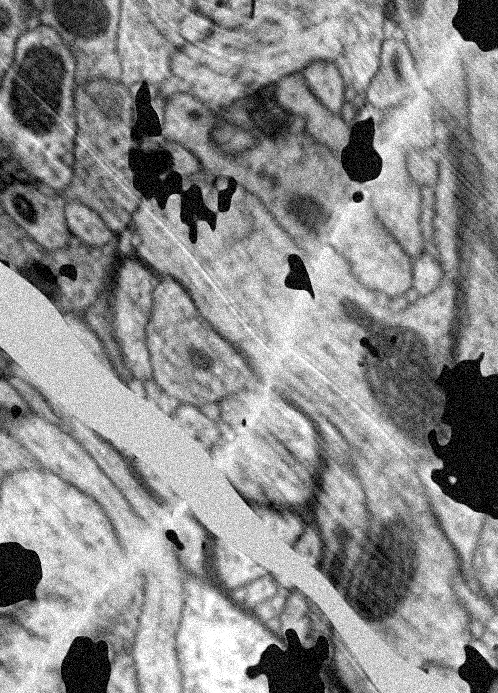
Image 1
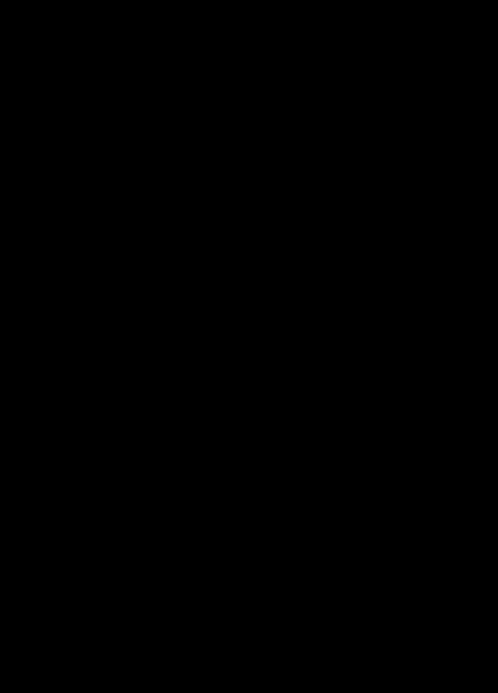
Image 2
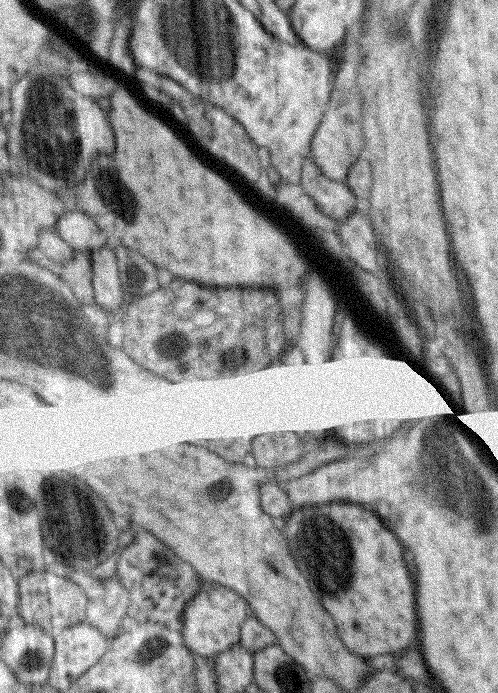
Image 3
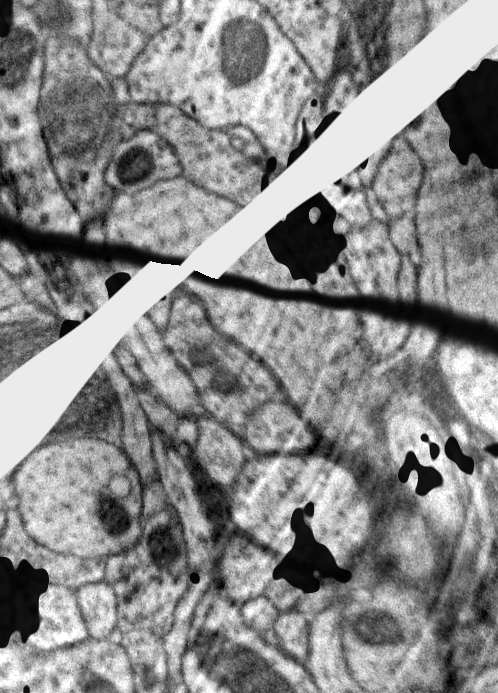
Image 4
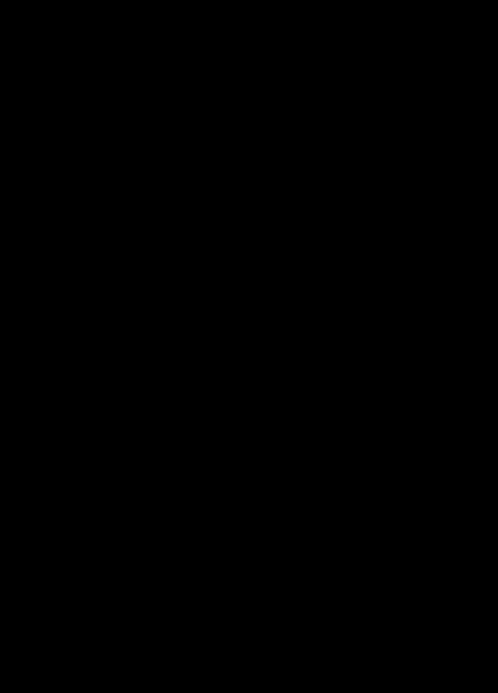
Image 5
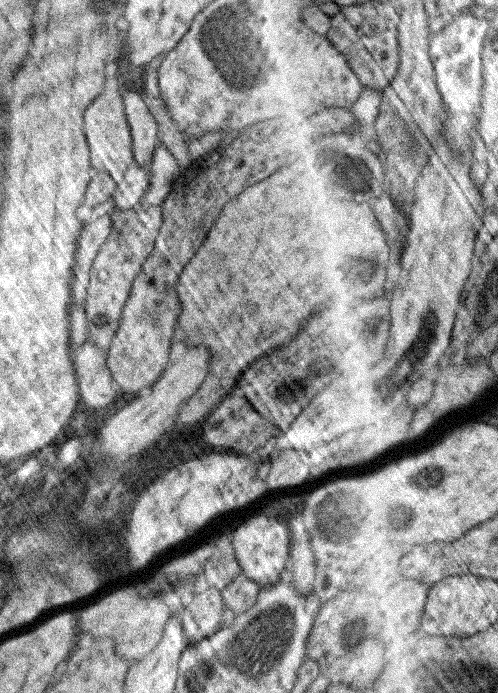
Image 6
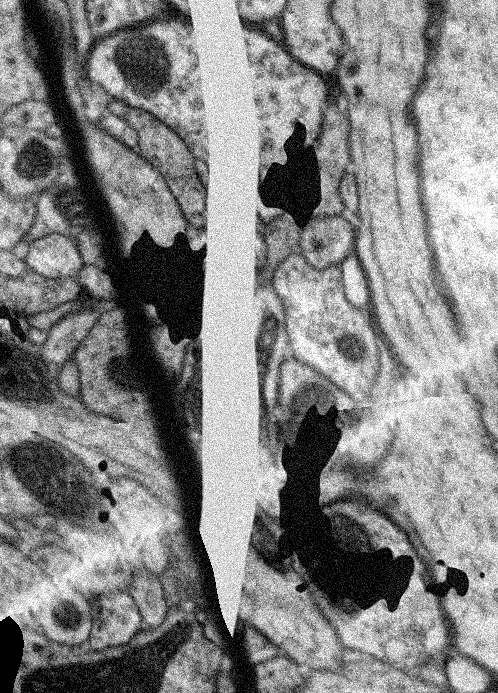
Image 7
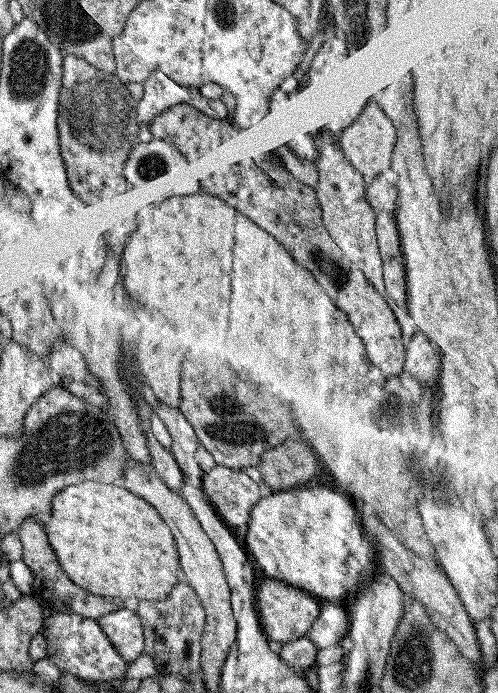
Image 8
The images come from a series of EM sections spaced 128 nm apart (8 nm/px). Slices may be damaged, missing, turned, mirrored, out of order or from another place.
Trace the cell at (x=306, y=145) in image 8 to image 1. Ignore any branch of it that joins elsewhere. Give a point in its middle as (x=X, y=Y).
(x=326, y=83)

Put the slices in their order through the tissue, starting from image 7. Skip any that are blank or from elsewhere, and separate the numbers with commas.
7, 3, 6, 4, 8, 1

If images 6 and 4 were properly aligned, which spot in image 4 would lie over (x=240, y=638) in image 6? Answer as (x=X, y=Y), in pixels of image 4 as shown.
(x=253, y=670)

